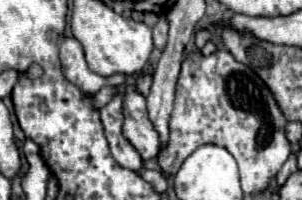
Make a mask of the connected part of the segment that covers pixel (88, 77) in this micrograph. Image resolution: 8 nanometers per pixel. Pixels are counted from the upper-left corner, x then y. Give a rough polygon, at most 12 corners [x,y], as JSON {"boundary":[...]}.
{"boundary":[[75,38],[61,42],[65,78],[87,94],[121,86],[123,74],[107,78],[87,66]]}

